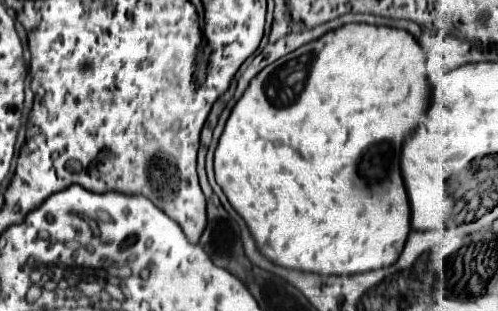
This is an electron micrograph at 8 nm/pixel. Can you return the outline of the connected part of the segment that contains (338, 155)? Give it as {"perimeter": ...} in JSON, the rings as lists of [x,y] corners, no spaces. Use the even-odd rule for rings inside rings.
{"perimeter":[[[366,23],[342,25],[322,35],[320,39],[310,41],[298,47],[296,51],[280,57],[270,67],[264,67],[250,81],[242,99],[234,105],[216,147],[214,153],[216,183],[222,187],[230,205],[246,221],[260,253],[266,255],[272,263],[278,263],[288,269],[312,271],[318,275],[352,275],[392,265],[400,257],[406,237],[410,233],[410,203],[400,173],[400,151],[404,141],[426,119],[430,105],[432,105],[432,83],[428,81],[426,75],[426,53],[408,31]]]}

